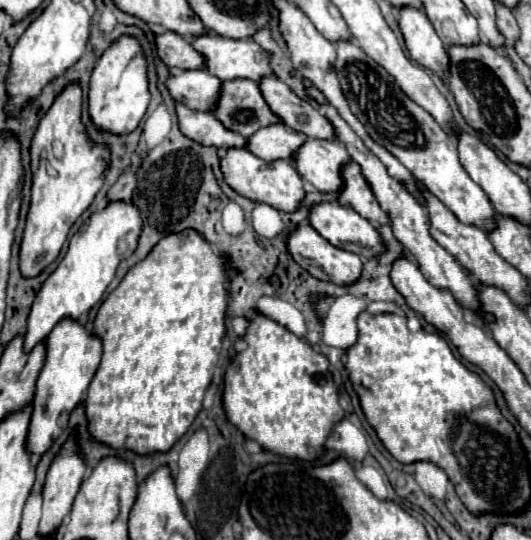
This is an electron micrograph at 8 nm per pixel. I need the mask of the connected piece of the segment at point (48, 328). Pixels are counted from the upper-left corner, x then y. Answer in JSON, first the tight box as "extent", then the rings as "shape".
{"extent":[24,200,142,352],"shape":[[[112,200],[108,202],[106,208],[102,210],[96,210],[82,226],[80,230],[72,236],[70,244],[68,244],[68,252],[66,256],[60,260],[58,268],[48,276],[48,280],[44,282],[44,286],[40,288],[40,294],[36,294],[36,302],[32,304],[32,310],[30,310],[30,316],[28,316],[28,326],[26,326],[26,334],[24,334],[24,348],[26,352],[30,352],[40,340],[48,338],[48,334],[52,332],[52,328],[66,316],[70,318],[80,318],[82,314],[86,314],[96,302],[100,302],[104,290],[108,288],[108,284],[112,282],[114,274],[116,274],[116,268],[120,264],[120,260],[124,256],[120,256],[116,252],[118,248],[118,240],[124,238],[128,244],[130,244],[130,252],[132,248],[136,248],[138,244],[138,236],[142,232],[142,216],[140,216],[140,210],[132,204],[132,202],[126,202],[126,200]]]}

